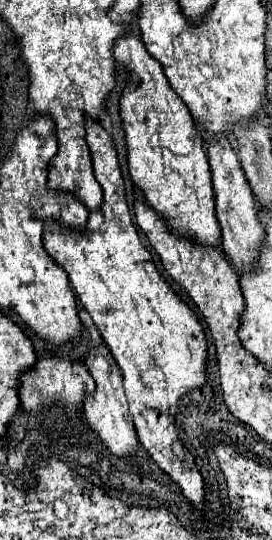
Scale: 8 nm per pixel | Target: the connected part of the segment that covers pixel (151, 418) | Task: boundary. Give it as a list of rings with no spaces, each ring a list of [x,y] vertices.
[[[88,119],[86,143],[92,153],[96,181],[104,191],[104,203],[100,211],[90,213],[86,233],[68,231],[58,227],[58,223],[48,221],[44,231],[44,247],[56,265],[68,273],[74,293],[78,295],[82,307],[90,313],[122,371],[130,413],[134,417],[142,447],[182,489],[184,497],[190,499],[194,507],[202,509],[204,479],[192,453],[178,437],[176,415],[182,397],[206,385],[208,343],[204,329],[190,307],[160,277],[150,253],[138,237],[126,203],[116,149],[108,131],[100,123]]]

